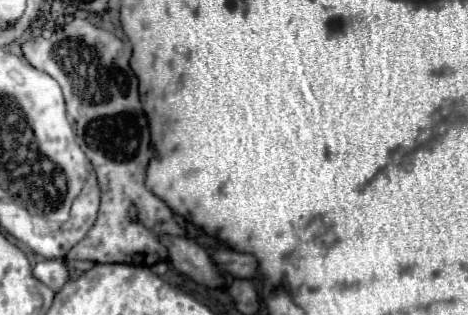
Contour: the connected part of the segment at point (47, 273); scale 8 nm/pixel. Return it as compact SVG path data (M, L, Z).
M47 259L47 261L39 261L33 267L33 277L57 293L69 279L69 271L63 259Z

